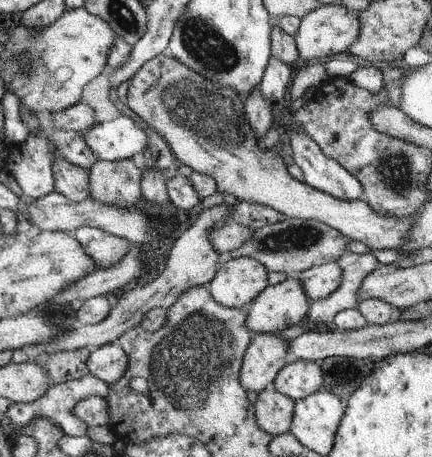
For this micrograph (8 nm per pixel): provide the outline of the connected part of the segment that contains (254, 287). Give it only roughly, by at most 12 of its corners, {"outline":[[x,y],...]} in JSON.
{"outline":[[262,261],[219,264],[207,286],[219,304],[241,308],[269,287]]}

